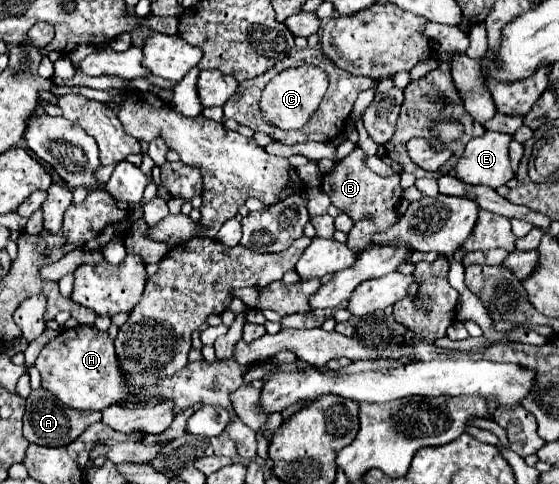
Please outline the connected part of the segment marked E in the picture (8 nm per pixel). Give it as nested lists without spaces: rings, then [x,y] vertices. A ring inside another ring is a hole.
[[[485,132],[479,138],[473,138],[465,144],[465,152],[459,156],[455,164],[455,178],[471,184],[471,186],[489,186],[489,188],[499,188],[507,184],[513,178],[513,170],[509,166],[509,156],[507,156],[507,146],[513,138],[509,134],[501,132]]]

